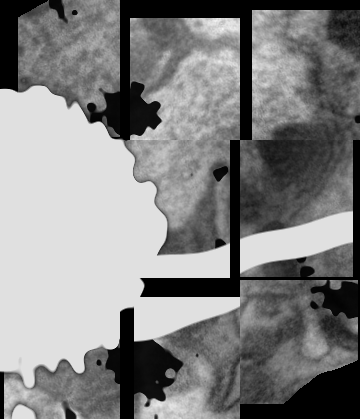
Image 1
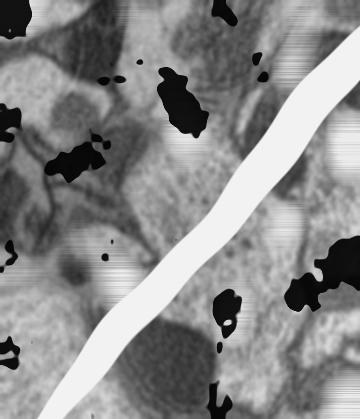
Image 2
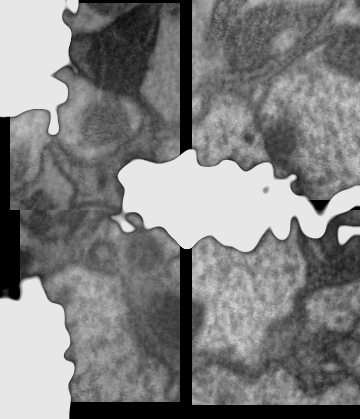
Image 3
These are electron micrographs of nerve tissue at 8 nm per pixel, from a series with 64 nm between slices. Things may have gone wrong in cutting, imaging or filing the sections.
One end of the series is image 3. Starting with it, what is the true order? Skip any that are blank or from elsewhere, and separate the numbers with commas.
3, 1, 2

